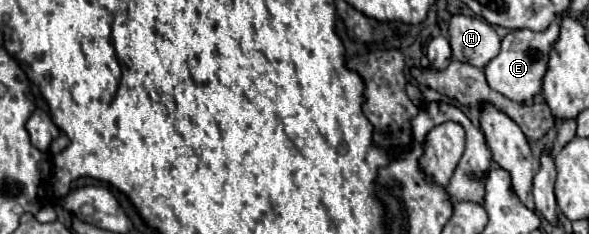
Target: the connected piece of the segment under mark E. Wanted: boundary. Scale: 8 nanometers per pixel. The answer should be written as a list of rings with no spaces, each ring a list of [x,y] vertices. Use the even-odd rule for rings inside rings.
[[[559,22],[551,24],[543,32],[533,30],[513,30],[501,42],[501,52],[485,66],[485,76],[489,86],[513,102],[527,102],[541,90],[541,80],[547,70],[547,54],[557,40]]]

